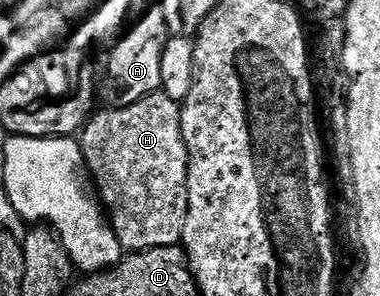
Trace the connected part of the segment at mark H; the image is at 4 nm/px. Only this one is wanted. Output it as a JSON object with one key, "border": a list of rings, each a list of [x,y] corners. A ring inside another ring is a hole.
{"border":[[[157,91],[134,104],[113,106],[110,109],[110,112],[98,111],[90,116],[89,123],[79,133],[79,143],[96,195],[107,213],[109,223],[113,225],[113,232],[119,238],[122,249],[129,254],[145,252],[148,248],[180,245],[189,209],[189,155],[183,142],[181,105],[171,102],[165,92]]]}

